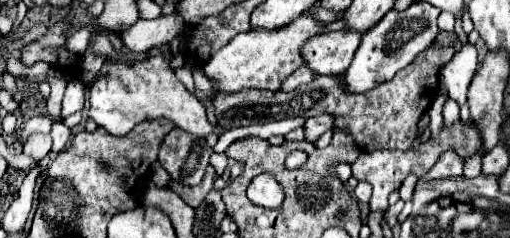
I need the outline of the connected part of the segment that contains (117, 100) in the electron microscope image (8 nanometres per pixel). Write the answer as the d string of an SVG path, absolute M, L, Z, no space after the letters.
M158 55L132 65L110 61L110 75L100 77L90 87L90 117L102 125L112 135L126 135L134 125L146 119L170 119L176 127L190 135L208 137L210 133L222 133L222 127L210 125L206 119L204 105L176 79L174 71L168 67L168 59Z

